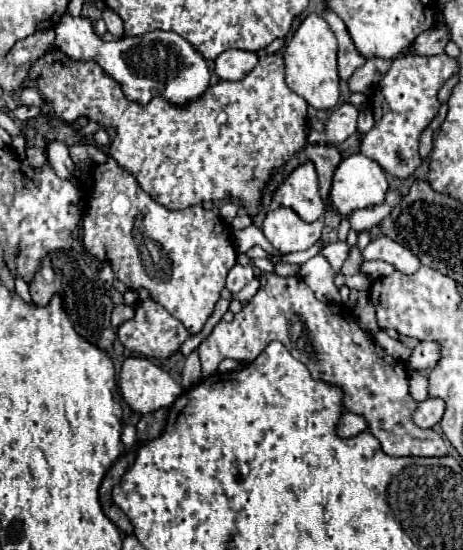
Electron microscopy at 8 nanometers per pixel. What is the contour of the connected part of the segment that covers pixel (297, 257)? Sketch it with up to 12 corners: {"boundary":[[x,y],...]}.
{"boundary":[[321,242],[289,256],[269,256],[279,262],[303,264],[321,250]]}

